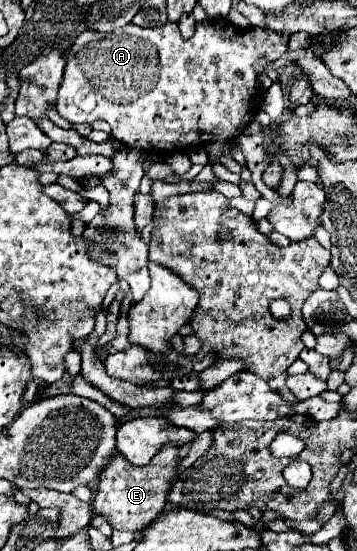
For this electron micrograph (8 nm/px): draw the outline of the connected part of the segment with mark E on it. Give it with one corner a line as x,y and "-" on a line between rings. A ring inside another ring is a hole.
171,444
163,446
159,454
151,460
151,464
143,468
127,464
127,460
123,460
123,456
119,456
117,452
99,474
99,486
91,500
95,516
103,516
117,530
143,530
147,524
151,524
151,520
155,520
155,516
159,516
159,512
163,512
163,506
167,502
167,490
171,488
177,474
177,464
177,448

